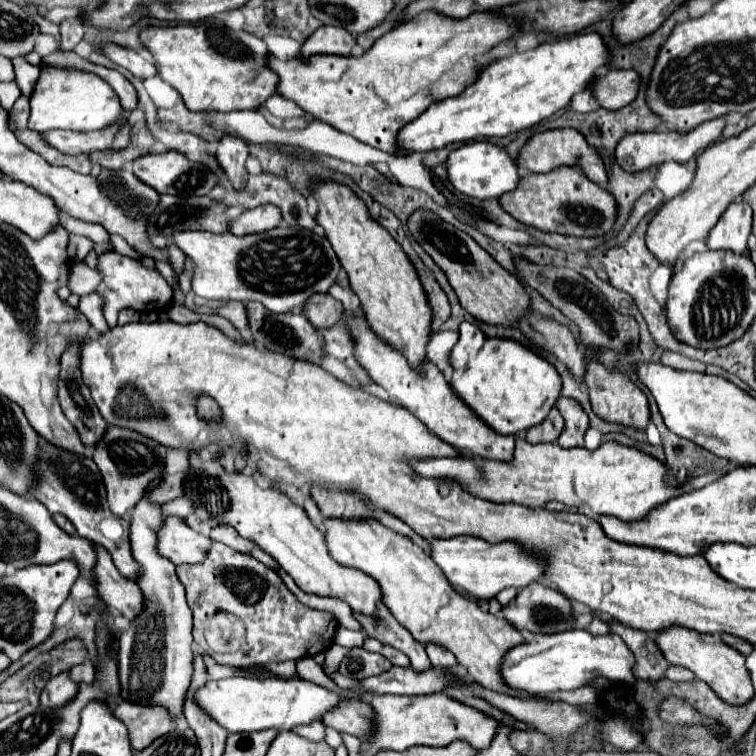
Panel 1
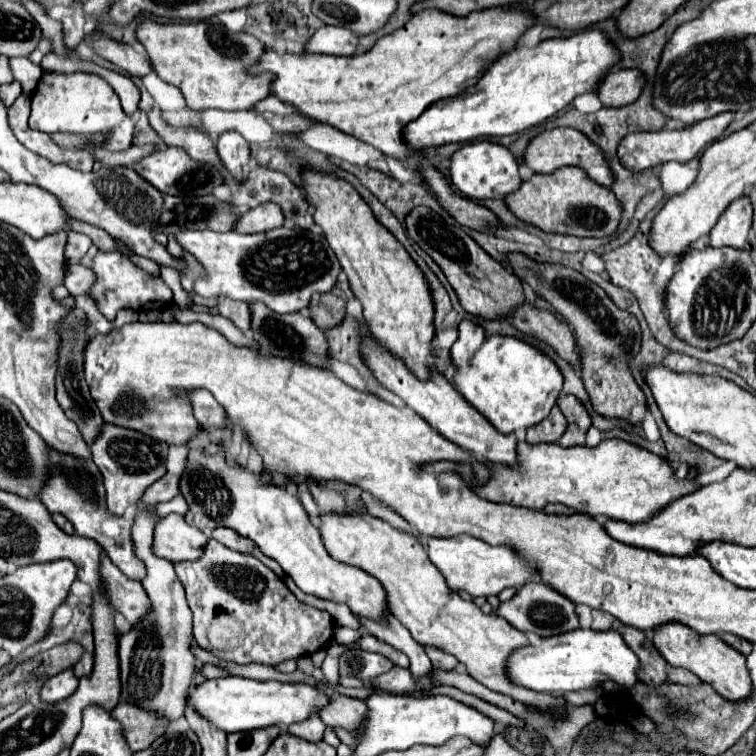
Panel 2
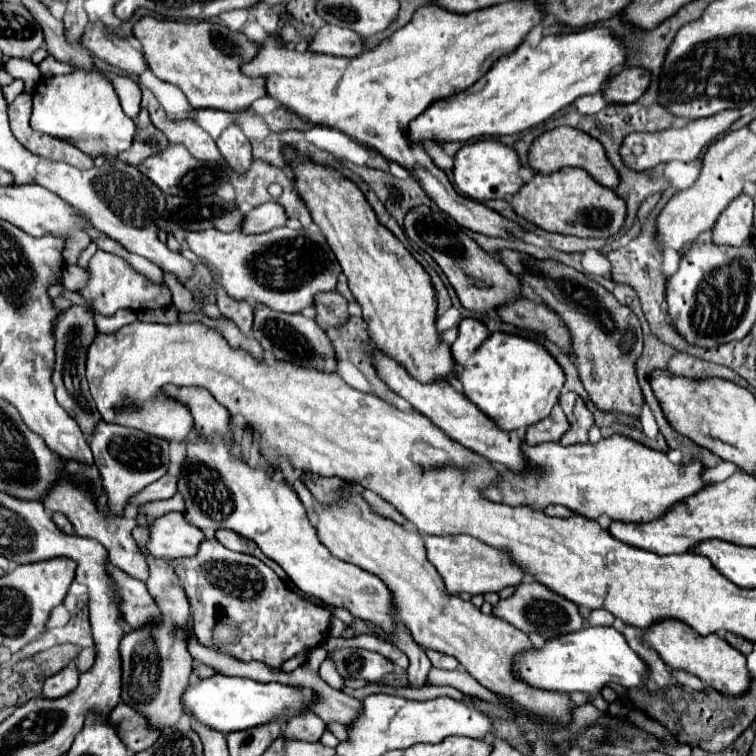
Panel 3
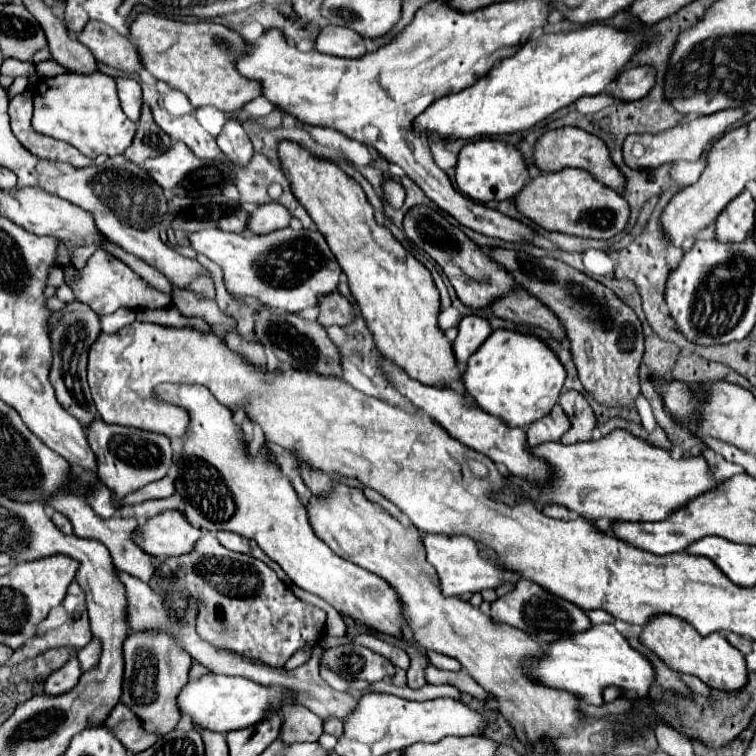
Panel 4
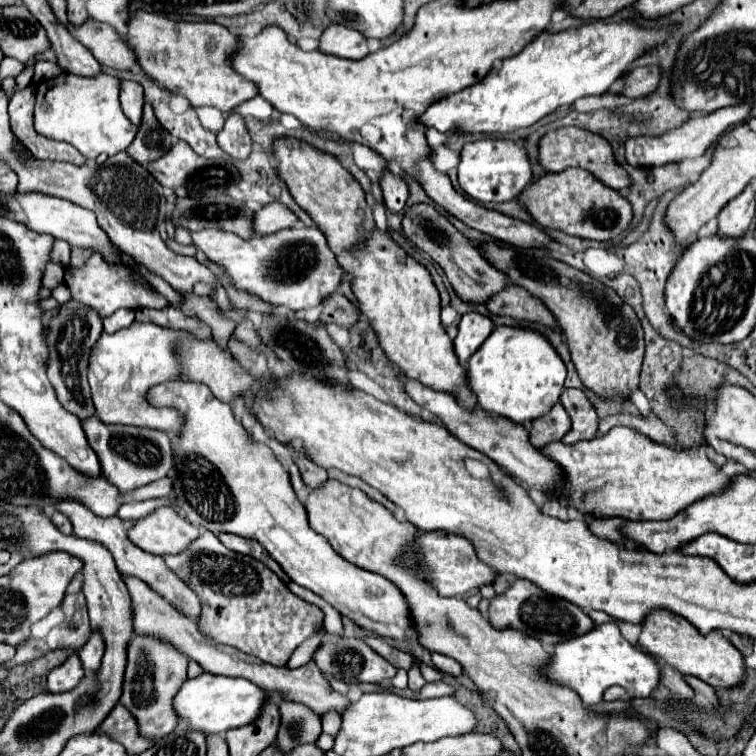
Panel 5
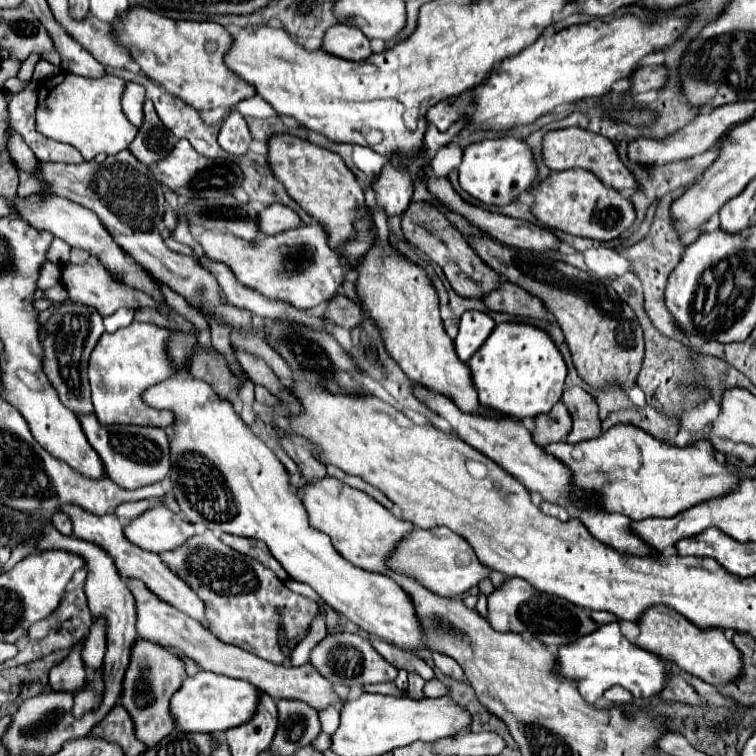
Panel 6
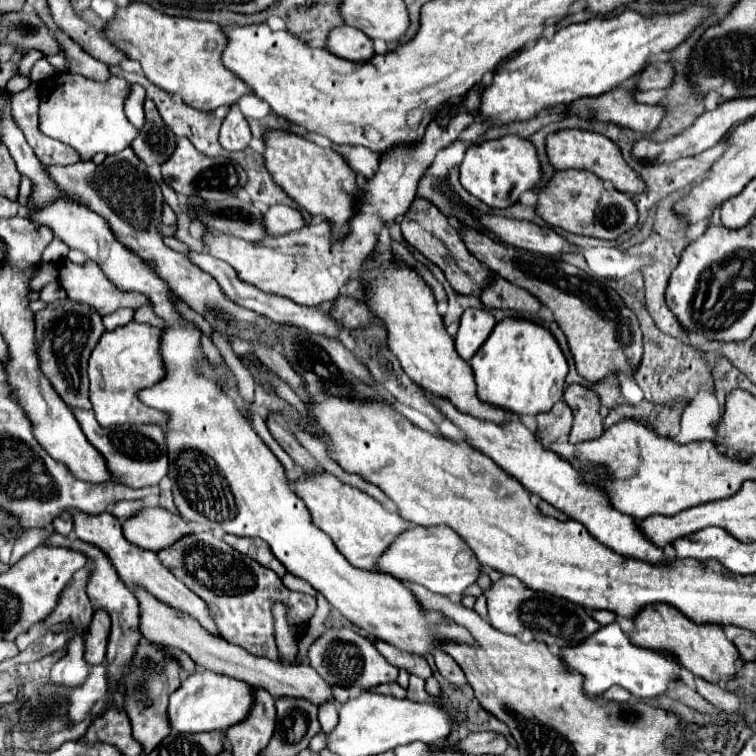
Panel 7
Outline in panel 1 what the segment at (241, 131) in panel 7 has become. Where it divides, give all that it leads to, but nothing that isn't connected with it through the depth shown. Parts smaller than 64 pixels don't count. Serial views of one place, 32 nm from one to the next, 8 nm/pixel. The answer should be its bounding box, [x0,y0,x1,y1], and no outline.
[216,136,248,192]

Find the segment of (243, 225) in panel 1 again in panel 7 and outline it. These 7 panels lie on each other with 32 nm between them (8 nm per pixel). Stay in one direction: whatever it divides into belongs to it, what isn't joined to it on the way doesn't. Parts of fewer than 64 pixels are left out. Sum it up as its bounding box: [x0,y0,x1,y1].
[264,204,306,236]

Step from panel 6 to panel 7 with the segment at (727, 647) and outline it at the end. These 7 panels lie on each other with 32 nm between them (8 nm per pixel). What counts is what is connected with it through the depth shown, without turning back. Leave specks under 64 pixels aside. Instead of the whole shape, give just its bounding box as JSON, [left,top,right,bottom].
[632,604,740,684]

